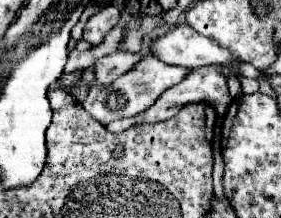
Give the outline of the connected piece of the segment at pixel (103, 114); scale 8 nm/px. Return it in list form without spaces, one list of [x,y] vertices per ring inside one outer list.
[[[149,54],[143,56],[139,60],[139,64],[135,64],[135,68],[131,68],[131,72],[125,72],[123,76],[119,76],[115,82],[111,82],[109,86],[91,86],[87,92],[87,98],[81,102],[81,106],[91,114],[93,120],[97,120],[99,124],[107,126],[113,120],[119,118],[131,118],[143,110],[147,110],[151,104],[155,104],[155,100],[173,84],[179,84],[191,70],[181,68],[181,66],[171,66],[171,64],[163,64],[157,56]]]

